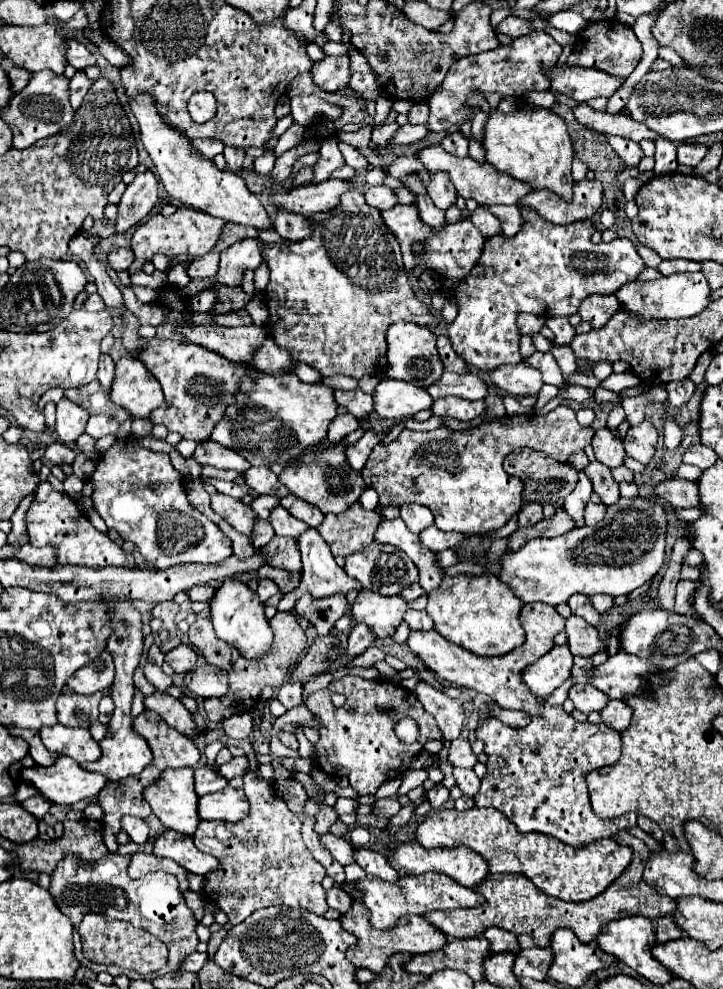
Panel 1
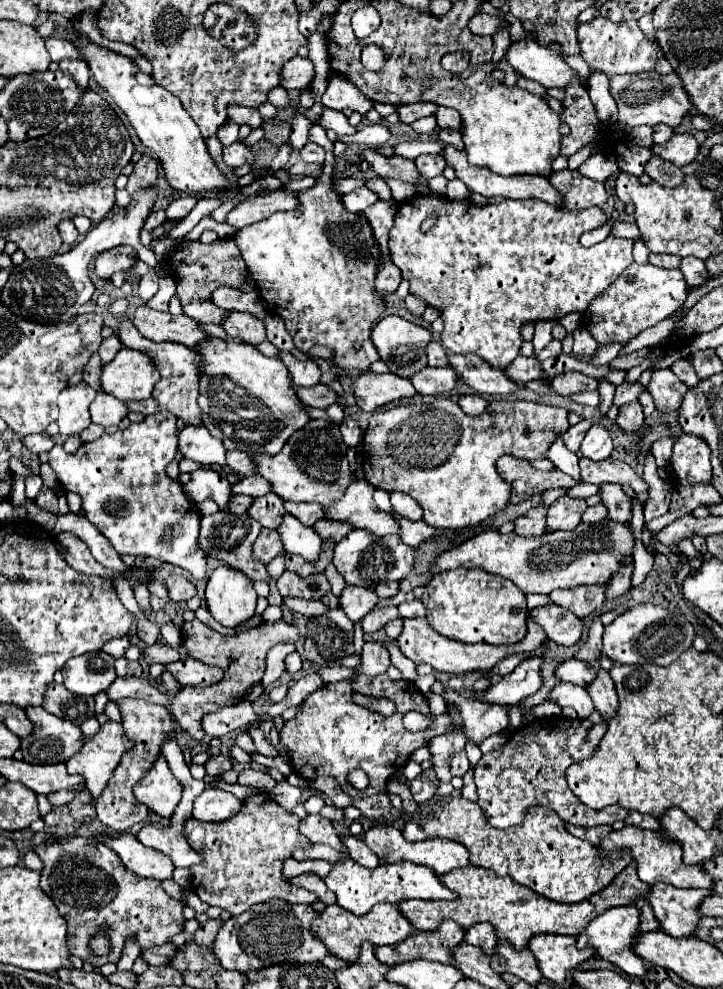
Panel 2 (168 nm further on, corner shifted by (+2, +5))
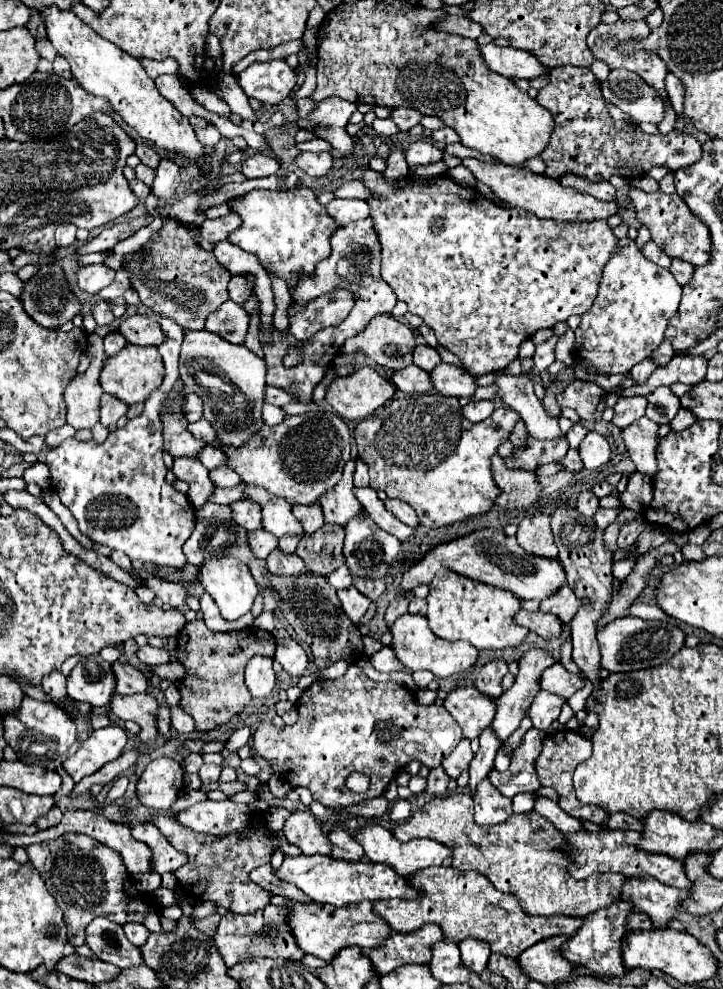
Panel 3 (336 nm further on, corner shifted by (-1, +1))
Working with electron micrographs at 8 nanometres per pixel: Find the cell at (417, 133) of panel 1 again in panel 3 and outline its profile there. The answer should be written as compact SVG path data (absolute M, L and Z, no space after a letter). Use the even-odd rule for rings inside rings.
M316 138L310 142L297 143L297 148L300 152L320 152L330 151L332 146L327 141Z

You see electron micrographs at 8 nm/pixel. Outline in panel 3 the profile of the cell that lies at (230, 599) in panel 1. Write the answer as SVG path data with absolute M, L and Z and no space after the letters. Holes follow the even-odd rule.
M232 556L204 562L200 566L200 584L214 598L224 620L238 620L248 614L260 592L248 566Z

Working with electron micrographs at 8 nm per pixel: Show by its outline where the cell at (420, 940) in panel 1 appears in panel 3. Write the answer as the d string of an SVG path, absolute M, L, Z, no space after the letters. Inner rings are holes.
M294 902L288 908L290 908L288 924L292 928L292 934L298 942L298 946L306 954L314 954L326 962L336 958L336 954L342 948L348 948L348 946L376 948L394 934L394 930L388 926L388 922L384 922L384 918L374 914L372 902L360 902L360 904L344 906L344 908L318 904L318 902L312 902L312 904Z

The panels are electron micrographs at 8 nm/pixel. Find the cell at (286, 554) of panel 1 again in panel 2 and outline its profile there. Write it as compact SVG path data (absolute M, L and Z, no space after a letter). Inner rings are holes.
M261 530L253 544L253 556L263 564L269 564L281 552L283 552L283 546L277 530Z

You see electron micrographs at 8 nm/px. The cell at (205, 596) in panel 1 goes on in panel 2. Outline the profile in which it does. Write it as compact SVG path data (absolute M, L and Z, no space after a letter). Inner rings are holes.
M171 574L163 580L163 584L167 588L169 600L173 600L173 602L187 602L189 598L193 598L197 594L197 588L183 576Z

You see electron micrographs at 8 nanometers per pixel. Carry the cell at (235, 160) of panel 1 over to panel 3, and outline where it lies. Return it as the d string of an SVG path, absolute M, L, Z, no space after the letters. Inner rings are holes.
M256 152L254 156L248 156L244 162L242 162L242 174L246 178L262 178L262 176L270 176L278 170L278 162L268 156L268 154L262 154L262 152Z

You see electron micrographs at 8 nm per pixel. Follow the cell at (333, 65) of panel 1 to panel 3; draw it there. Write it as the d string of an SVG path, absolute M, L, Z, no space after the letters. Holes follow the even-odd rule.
M284 60L254 62L238 74L238 82L250 98L266 104L278 104L292 94L298 74Z

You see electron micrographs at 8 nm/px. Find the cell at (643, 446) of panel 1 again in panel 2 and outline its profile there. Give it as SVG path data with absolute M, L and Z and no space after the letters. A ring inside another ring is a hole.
M635 400L635 402L629 402L629 404L623 404L619 408L619 414L617 414L617 424L619 428L623 428L625 432L637 432L643 424L643 408L641 404Z

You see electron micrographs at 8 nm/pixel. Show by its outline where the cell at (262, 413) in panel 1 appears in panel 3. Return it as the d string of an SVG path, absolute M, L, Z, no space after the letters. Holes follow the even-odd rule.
M188 330L180 352L180 378L184 386L204 402L204 418L212 424L216 440L224 442L224 446L242 446L252 434L258 434L258 430L266 426L262 420L262 406L266 404L266 360L244 344L230 344L208 330Z

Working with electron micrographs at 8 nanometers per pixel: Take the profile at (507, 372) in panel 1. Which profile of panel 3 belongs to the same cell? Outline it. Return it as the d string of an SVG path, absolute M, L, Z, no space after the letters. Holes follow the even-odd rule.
M440 362L432 370L432 382L436 392L444 396L456 396L456 398L472 398L478 388L474 376L466 368L452 366L446 362Z

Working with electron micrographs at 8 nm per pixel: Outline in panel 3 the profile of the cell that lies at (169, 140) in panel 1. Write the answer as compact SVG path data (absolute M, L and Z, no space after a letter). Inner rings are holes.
M50 6L48 10L44 10L42 20L46 24L48 40L58 50L58 54L68 60L72 74L80 82L80 86L94 96L106 98L112 110L116 110L122 120L140 134L140 138L168 152L176 152L188 162L196 162L204 154L204 146L198 142L188 118L180 114L176 106L156 90L154 80L144 72L142 64L136 58L132 58L112 42L96 36L92 28L72 12L62 12L56 6Z

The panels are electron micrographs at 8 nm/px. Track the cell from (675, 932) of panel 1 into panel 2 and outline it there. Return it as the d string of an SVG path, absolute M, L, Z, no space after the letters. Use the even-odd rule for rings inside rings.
M645 902L641 904L641 922L639 922L639 932L651 932L651 930L659 930L657 926L657 918L653 918L653 910L651 906Z

